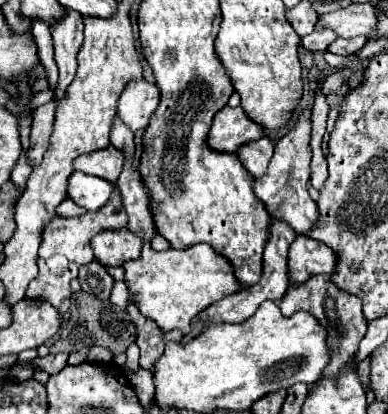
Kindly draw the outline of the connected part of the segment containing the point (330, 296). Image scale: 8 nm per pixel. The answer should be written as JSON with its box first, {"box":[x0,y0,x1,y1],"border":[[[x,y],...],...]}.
{"box":[278,274,366,376],"border":[[[316,274],[316,276],[310,276],[302,284],[290,286],[290,290],[278,302],[278,306],[284,316],[292,316],[298,310],[306,310],[312,316],[316,316],[320,324],[324,324],[324,328],[328,330],[328,346],[332,348],[332,360],[328,364],[328,370],[324,370],[324,376],[332,376],[332,372],[340,370],[340,364],[344,364],[344,360],[352,360],[352,356],[358,350],[360,340],[366,334],[362,302],[358,300],[358,296],[348,294],[340,290],[338,286],[334,286],[334,282],[330,280],[330,274]]]}

